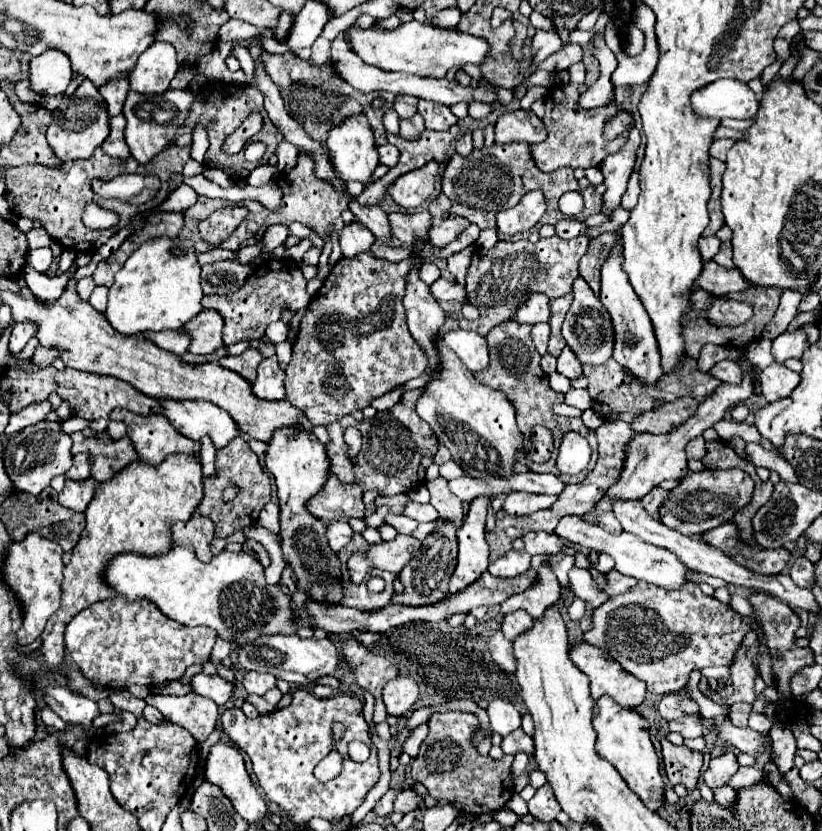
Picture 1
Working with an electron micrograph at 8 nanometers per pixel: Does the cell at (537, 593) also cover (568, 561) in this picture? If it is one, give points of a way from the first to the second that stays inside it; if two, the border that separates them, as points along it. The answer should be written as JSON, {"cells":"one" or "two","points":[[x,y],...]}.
{"cells":"two","points":[[545,565],[548,567],[548,569],[550,569],[550,571],[552,571],[552,573],[554,573],[554,575],[556,575],[562,587]]}

